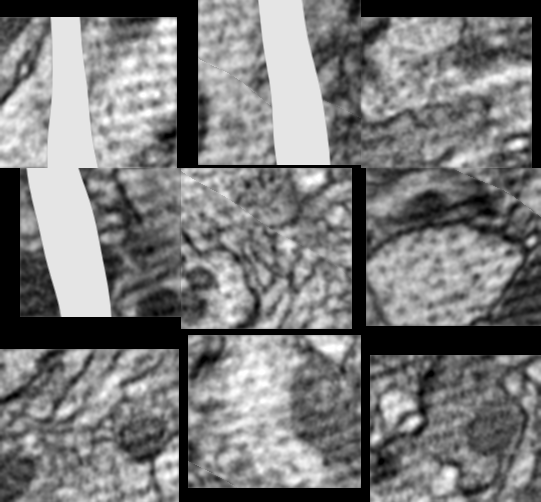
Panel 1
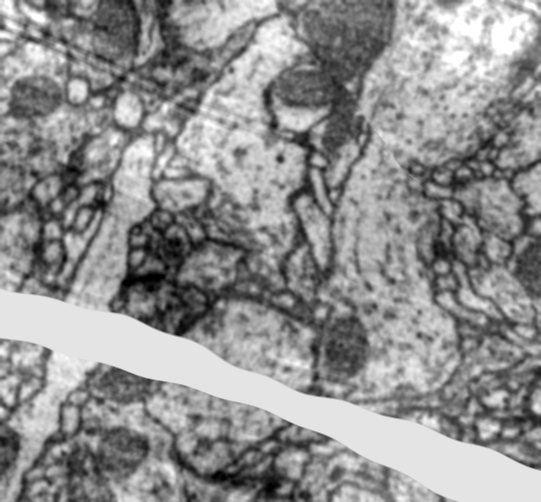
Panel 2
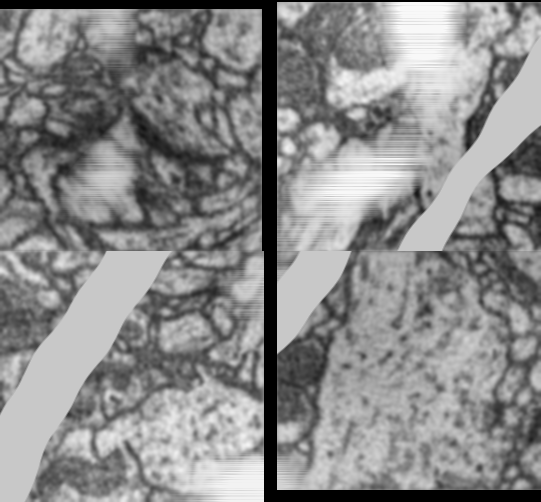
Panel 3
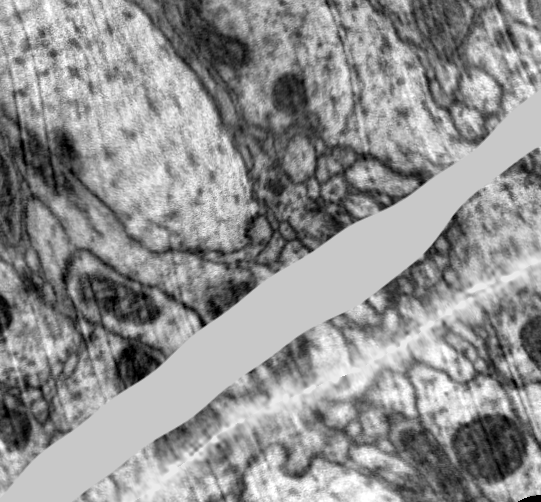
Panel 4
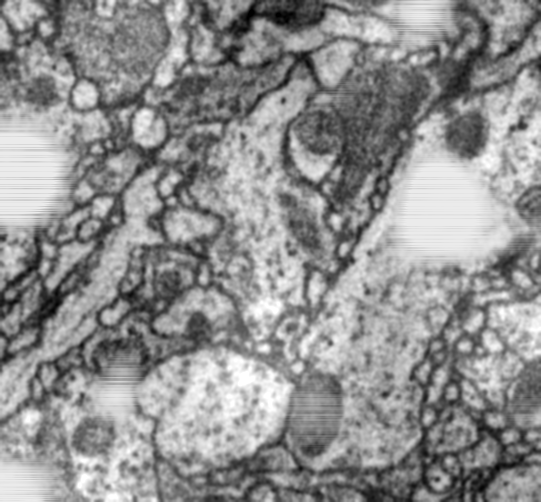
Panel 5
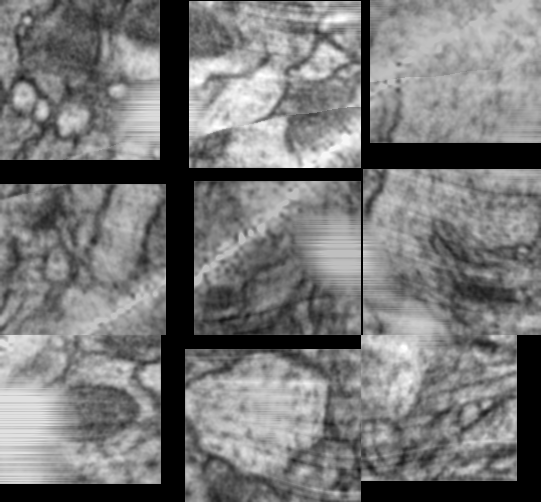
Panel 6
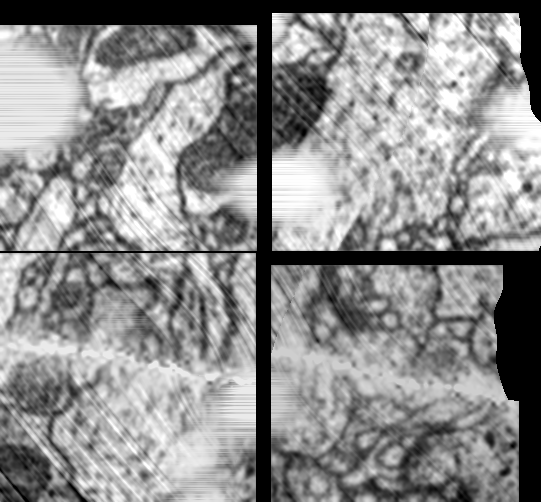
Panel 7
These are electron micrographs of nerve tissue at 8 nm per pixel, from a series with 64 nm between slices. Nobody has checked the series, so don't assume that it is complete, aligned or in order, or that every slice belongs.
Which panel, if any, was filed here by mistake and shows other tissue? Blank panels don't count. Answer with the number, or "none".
4

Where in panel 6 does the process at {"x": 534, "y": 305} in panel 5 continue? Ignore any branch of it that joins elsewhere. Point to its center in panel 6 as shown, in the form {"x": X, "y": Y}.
{"x": 518, "y": 273}

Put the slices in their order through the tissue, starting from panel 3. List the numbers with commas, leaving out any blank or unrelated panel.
3, 6, 7, 2, 5, 1

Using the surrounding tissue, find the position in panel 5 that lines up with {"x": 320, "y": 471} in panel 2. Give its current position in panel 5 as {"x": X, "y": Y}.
{"x": 296, "y": 501}

